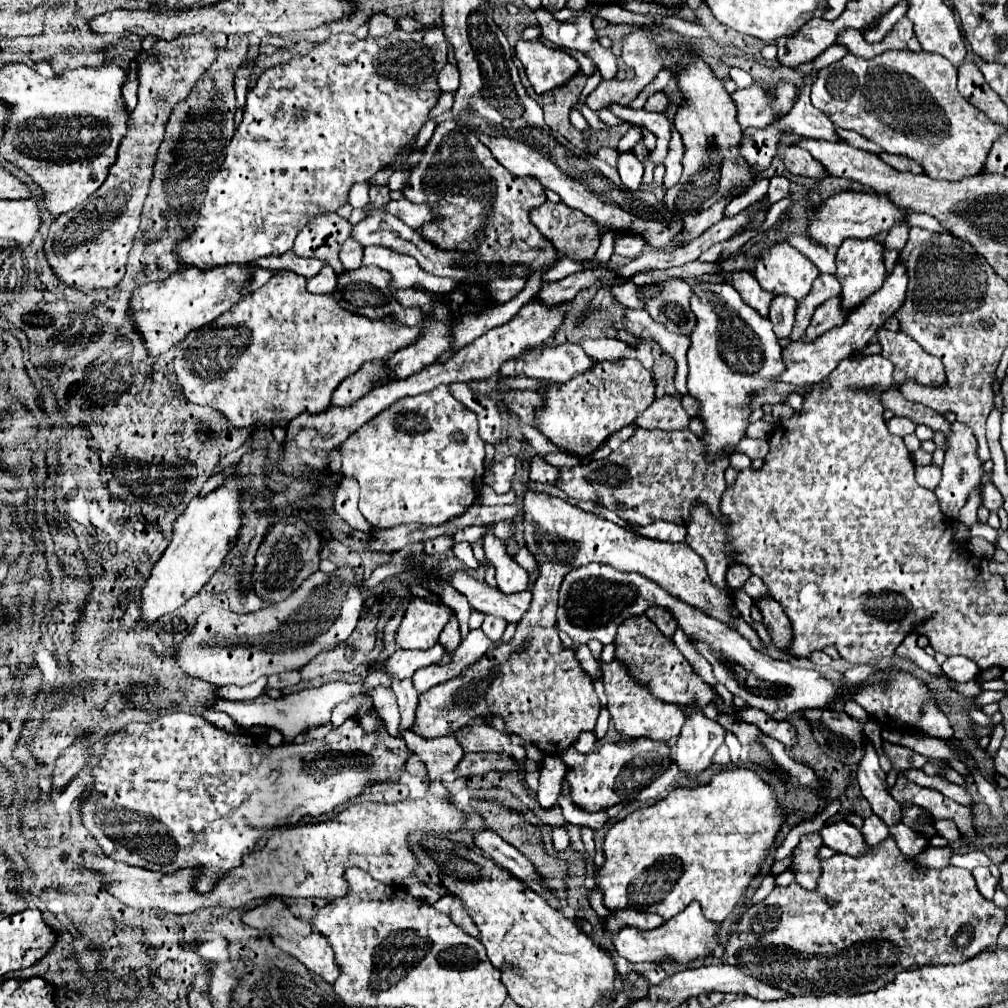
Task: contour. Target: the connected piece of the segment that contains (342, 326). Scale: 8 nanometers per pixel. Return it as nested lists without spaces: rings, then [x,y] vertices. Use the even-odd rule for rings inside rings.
[[[290,270],[276,272],[268,284],[248,294],[244,302],[216,318],[212,326],[246,326],[250,332],[246,348],[220,380],[202,386],[190,384],[188,376],[188,380],[184,378],[186,384],[180,386],[190,402],[212,406],[242,428],[254,422],[290,422],[304,412],[326,410],[334,388],[348,374],[354,374],[364,362],[388,358],[418,334],[414,326],[392,330],[362,314],[350,314],[350,310],[342,310],[334,296],[308,292],[306,278]]]

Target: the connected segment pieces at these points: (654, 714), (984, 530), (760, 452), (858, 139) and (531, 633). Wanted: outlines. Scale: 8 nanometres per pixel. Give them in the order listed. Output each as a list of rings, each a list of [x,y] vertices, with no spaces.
[[[590,640],[588,647],[593,657],[600,662],[600,670],[604,676],[604,690],[608,696],[608,710],[610,716],[614,718],[616,730],[620,734],[626,734],[628,738],[652,738],[652,740],[668,740],[672,736],[678,736],[685,722],[684,712],[680,706],[672,706],[672,702],[660,702],[660,698],[654,698],[654,694],[650,694],[648,686],[640,686],[640,682],[636,682],[636,678],[632,678],[632,672],[628,670],[628,666],[624,666],[624,662],[602,662],[601,651],[603,645],[597,640]]]
[[[976,522],[971,528],[972,537],[982,537],[988,542],[994,544],[997,539],[997,530],[990,527],[987,523]]]
[[[744,438],[738,446],[728,448],[726,454],[733,452],[744,452],[746,456],[750,456],[750,460],[762,460],[768,454],[768,442],[766,440],[754,440],[754,438]]]
[[[836,128],[838,130],[838,134],[850,144],[850,146],[854,146],[854,148],[860,148],[860,150],[868,150],[868,152],[872,152],[872,154],[878,154],[878,152],[882,152],[882,148],[880,146],[876,146],[876,144],[872,144],[872,142],[868,142],[866,138],[862,138],[860,134],[856,134],[856,132],[848,132],[848,130],[840,130],[840,128]]]
[[[526,492],[522,512],[524,540],[540,566],[540,576],[532,590],[530,610],[520,620],[510,642],[488,648],[488,652],[462,676],[420,694],[414,730],[424,738],[452,734],[466,726],[468,720],[492,714],[500,716],[506,730],[520,736],[526,744],[530,742],[548,754],[558,754],[574,744],[580,732],[594,730],[600,700],[594,692],[590,676],[574,658],[574,648],[564,648],[554,628],[560,582],[572,568],[580,568],[590,562],[604,562],[616,570],[638,572],[650,578],[668,594],[688,602],[690,606],[700,606],[716,620],[730,624],[732,616],[738,616],[736,610],[734,614],[728,614],[726,610],[732,602],[732,594],[710,582],[704,560],[684,542],[644,538],[606,518],[584,512],[566,500],[538,492]]]

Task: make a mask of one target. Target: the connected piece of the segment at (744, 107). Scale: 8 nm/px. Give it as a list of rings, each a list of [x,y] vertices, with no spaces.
[[[752,84],[744,90],[736,90],[732,100],[738,108],[738,124],[746,128],[766,128],[774,116],[784,116],[796,102],[796,90],[792,84],[778,84],[778,98],[770,100],[760,84]]]

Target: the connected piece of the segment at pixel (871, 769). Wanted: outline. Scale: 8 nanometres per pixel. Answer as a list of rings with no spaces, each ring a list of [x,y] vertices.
[[[864,740],[864,756],[858,762],[858,784],[862,790],[862,796],[870,802],[876,816],[880,816],[888,826],[900,822],[900,810],[902,806],[890,796],[886,790],[886,774],[882,772],[878,764],[878,754],[872,742]]]

